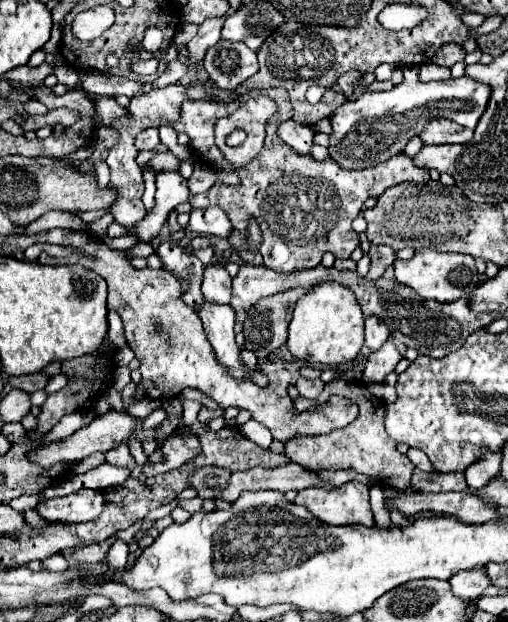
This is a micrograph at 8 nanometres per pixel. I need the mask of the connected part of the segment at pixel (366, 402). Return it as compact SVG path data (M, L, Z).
M330 380L326 384L326 388L322 390L320 398L316 400L306 400L302 396L298 396L294 400L294 408L296 412L308 410L312 404L318 402L326 402L332 394L340 394L350 398L354 404L358 404L360 414L354 422L350 422L348 426L334 430L330 434L322 434L322 436L298 436L298 440L288 440L286 442L286 456L296 462L302 464L304 468L310 468L314 472L320 470L348 470L354 468L360 474L366 474L370 478L378 478L380 482L394 486L398 490L406 490L410 484L410 476L414 470L414 464L396 450L396 442L388 438L386 428L384 428L384 412L386 412L386 404L382 400L374 400L374 396L370 394L370 390L362 384L362 382L348 382L348 380Z

